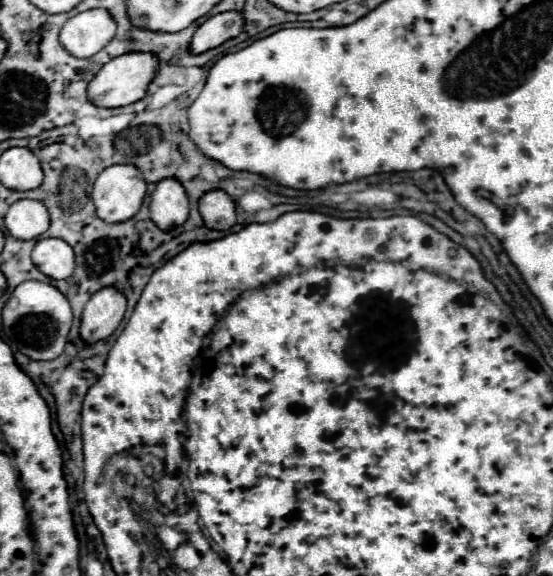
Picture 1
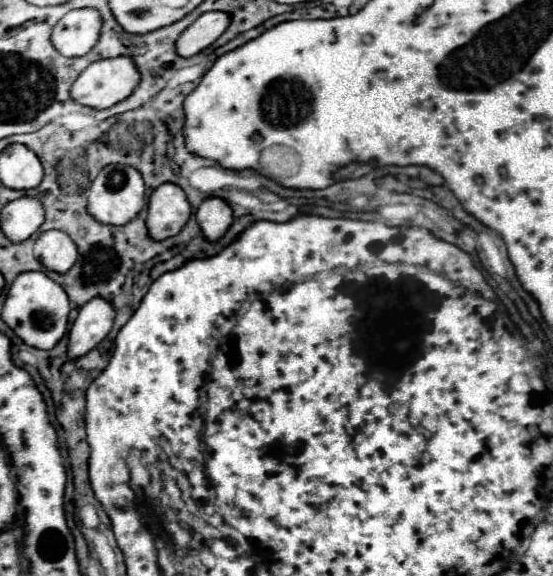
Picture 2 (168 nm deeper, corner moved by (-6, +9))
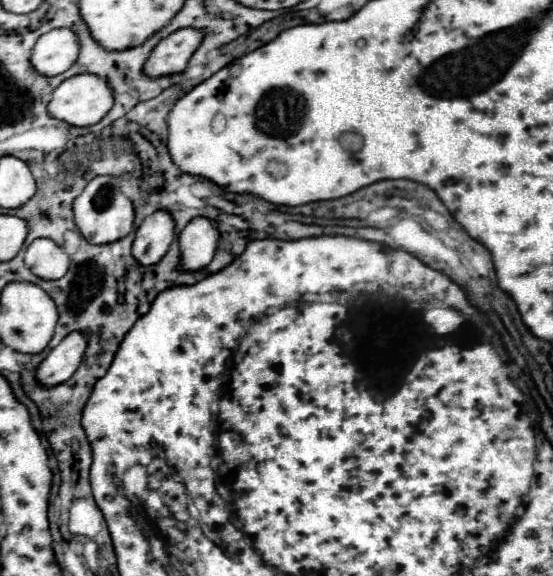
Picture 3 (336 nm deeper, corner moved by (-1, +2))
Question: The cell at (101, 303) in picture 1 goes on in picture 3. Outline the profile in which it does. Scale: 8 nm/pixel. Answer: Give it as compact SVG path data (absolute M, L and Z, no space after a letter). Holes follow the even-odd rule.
M70 332L38 366L36 378L44 386L56 386L68 380L80 366L88 348L88 336L84 332Z

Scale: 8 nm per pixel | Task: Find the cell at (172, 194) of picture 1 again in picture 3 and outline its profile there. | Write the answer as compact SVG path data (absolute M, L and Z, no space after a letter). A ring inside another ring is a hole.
M156 210L154 214L146 216L136 230L132 256L144 266L160 262L174 238L174 226L174 218L168 210Z

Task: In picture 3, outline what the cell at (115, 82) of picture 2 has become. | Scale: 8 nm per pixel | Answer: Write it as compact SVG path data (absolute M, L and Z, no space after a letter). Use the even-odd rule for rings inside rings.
M78 74L78 76L64 80L56 88L56 92L52 94L52 100L48 104L48 112L54 118L64 120L72 126L92 126L92 124L100 122L110 112L112 106L114 106L114 90L106 78L96 76L96 74Z

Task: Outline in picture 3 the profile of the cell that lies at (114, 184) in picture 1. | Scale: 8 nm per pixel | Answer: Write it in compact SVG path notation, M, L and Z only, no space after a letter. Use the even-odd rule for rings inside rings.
M96 176L88 182L84 192L74 200L74 222L92 244L108 244L124 238L134 228L134 206L132 200L120 190L116 176Z

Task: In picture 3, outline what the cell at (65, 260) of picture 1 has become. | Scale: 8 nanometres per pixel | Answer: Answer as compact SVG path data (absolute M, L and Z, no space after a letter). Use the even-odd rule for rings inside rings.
M38 238L26 248L26 266L42 280L58 280L68 272L70 258L54 240Z

